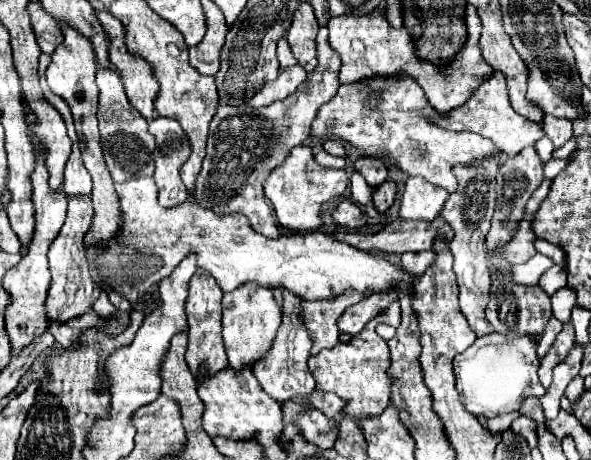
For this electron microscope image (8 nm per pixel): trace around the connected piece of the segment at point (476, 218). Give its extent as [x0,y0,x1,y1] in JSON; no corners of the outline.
[440,150,502,336]

